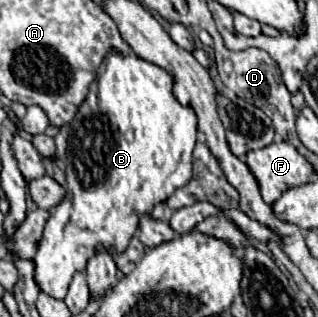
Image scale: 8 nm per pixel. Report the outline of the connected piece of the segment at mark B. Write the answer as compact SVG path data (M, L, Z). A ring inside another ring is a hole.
M110 53L106 55L106 59L102 61L100 69L98 69L98 77L96 81L90 85L90 93L86 97L86 101L80 105L74 121L70 123L70 139L68 139L68 151L66 151L66 191L68 195L64 197L64 201L60 205L54 207L54 211L50 213L50 219L44 227L44 237L38 245L38 253L34 257L34 265L36 265L36 283L40 285L40 289L56 299L64 299L66 297L66 291L68 291L68 285L74 277L74 273L78 271L84 271L86 269L86 263L90 257L94 257L100 249L114 249L118 253L126 251L132 235L136 233L138 229L138 223L140 223L140 217L142 215L150 215L154 205L158 203L164 203L176 189L184 187L190 177L192 177L192 149L196 145L196 113L190 109L190 107L184 107L176 101L174 93L172 93L172 77L168 75L168 71L164 71L162 67L158 65L152 65L144 59L138 59L136 55L120 55L120 53Z

